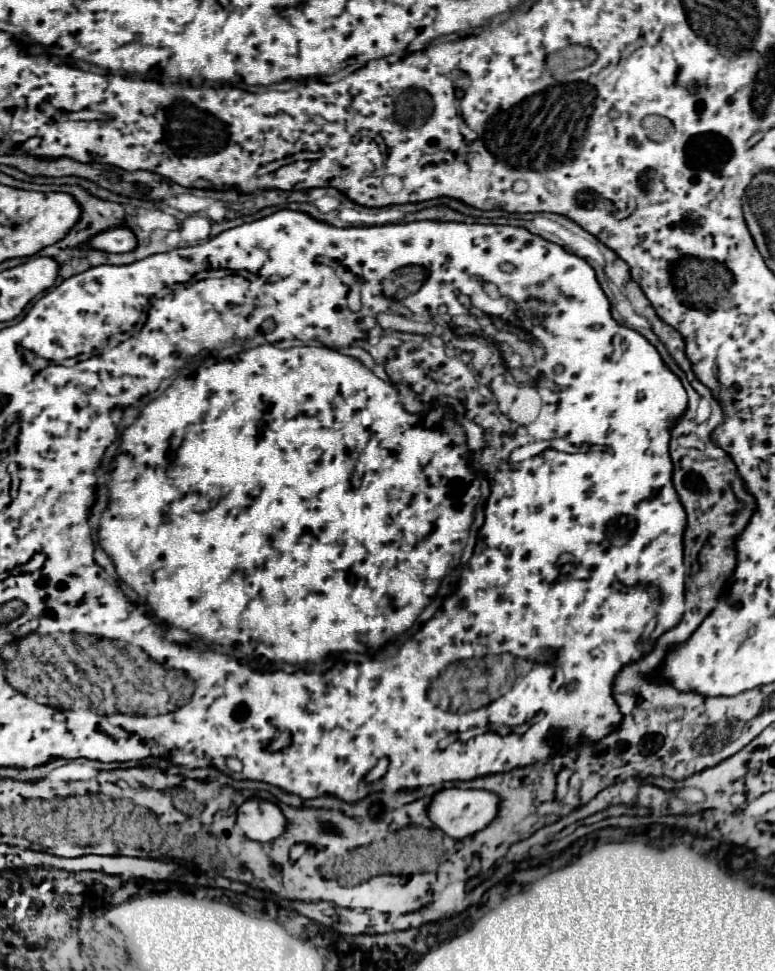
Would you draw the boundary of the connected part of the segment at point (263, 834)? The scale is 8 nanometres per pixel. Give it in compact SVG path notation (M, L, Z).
M251 798L239 808L237 826L251 840L269 842L269 840L275 840L283 832L285 818L275 804Z

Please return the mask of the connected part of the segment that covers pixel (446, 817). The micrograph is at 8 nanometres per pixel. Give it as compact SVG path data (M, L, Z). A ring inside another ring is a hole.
M447 788L435 794L431 806L429 806L429 814L431 820L437 828L441 828L447 836L455 838L455 840L463 840L483 828L487 828L499 812L499 802L501 798L493 792L485 792L485 790L459 790L459 788Z

